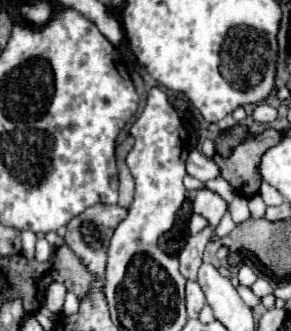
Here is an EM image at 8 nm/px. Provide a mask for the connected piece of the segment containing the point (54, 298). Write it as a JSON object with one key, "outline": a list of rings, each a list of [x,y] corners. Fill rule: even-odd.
{"outline":[[[52,283],[48,289],[46,289],[46,295],[44,295],[44,307],[48,307],[52,313],[58,313],[62,303],[64,303],[64,295],[66,295],[66,287],[62,283]]]}

